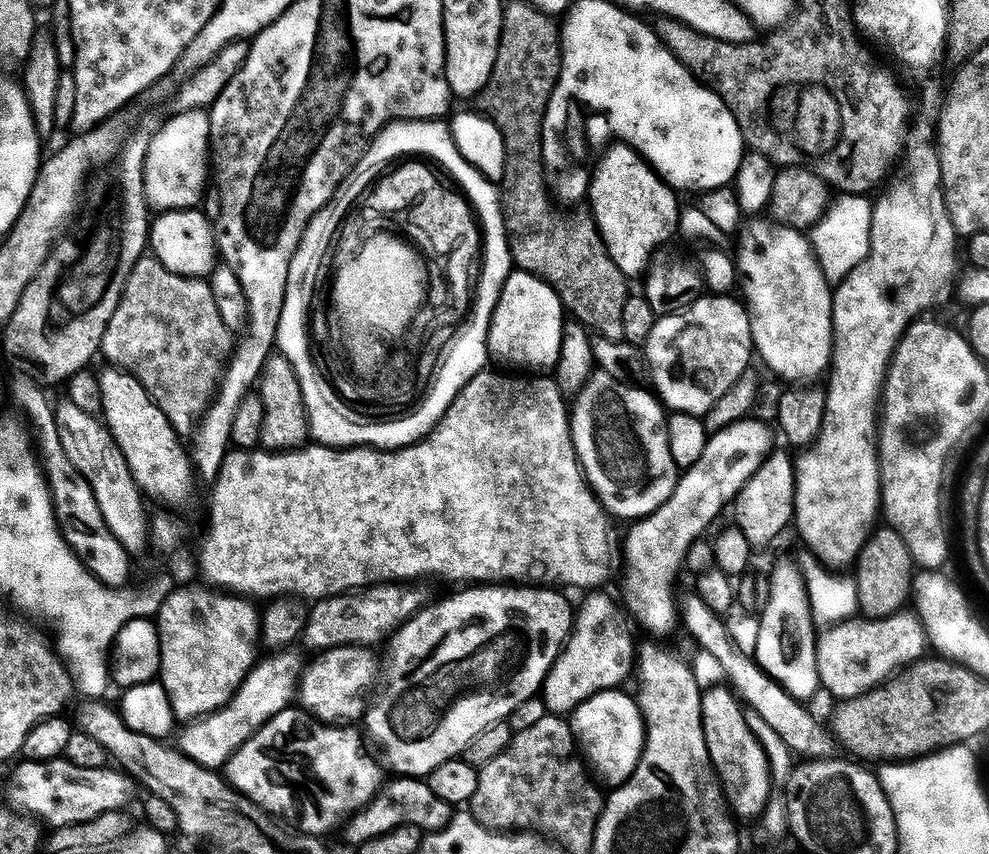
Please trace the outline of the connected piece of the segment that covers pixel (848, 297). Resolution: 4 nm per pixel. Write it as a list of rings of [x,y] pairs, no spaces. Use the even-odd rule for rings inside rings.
[[[932,142],[908,144],[906,160],[907,156],[908,173],[901,180],[893,179],[883,189],[884,197],[875,201],[872,210],[871,255],[839,283],[832,297],[834,371],[831,373],[832,389],[828,392],[828,404],[824,408],[824,429],[815,447],[816,452],[805,451],[801,455],[805,456],[795,461],[794,524],[799,535],[814,548],[812,550],[819,559],[830,566],[857,561],[877,527],[876,516],[878,520],[882,512],[878,417],[882,412],[882,393],[888,369],[892,366],[892,357],[905,332],[921,319],[922,314],[931,313],[928,311],[939,300],[951,294],[956,271],[960,268],[960,256],[962,260],[962,240],[952,221],[948,200],[944,197],[944,175],[937,145]],[[808,508],[812,508],[812,528],[808,528]]]

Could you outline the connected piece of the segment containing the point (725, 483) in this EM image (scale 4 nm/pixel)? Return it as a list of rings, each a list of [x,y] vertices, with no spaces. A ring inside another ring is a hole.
[[[747,418],[736,422],[723,431],[713,435],[703,451],[702,458],[694,467],[687,469],[677,481],[674,494],[658,511],[649,517],[633,523],[626,540],[626,554],[628,564],[633,569],[628,576],[634,587],[626,594],[628,604],[627,611],[643,622],[654,632],[668,632],[678,622],[678,604],[674,602],[672,584],[678,574],[685,567],[686,558],[696,541],[701,539],[704,533],[720,516],[724,508],[733,503],[742,489],[748,484],[750,478],[760,469],[764,461],[773,451],[772,434],[767,426]]]

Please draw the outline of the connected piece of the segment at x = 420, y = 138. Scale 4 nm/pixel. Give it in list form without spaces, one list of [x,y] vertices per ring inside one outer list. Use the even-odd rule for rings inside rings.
[[[437,120],[399,121],[384,128],[369,145],[368,151],[364,153],[363,159],[354,170],[355,174],[343,189],[341,196],[344,197],[344,202],[354,202],[364,188],[376,182],[377,168],[380,163],[384,163],[384,160],[391,160],[392,156],[398,156],[400,152],[410,151],[432,152],[432,156],[440,156],[440,160],[444,160],[444,164],[448,164],[449,168],[452,168],[457,176],[460,176],[460,180],[464,180],[464,184],[468,184],[468,191],[472,192],[473,200],[480,204],[480,211],[494,218],[501,215],[502,194],[497,185],[495,188],[484,176],[485,173],[481,169],[462,158],[457,144],[453,140],[451,127],[445,121]]]

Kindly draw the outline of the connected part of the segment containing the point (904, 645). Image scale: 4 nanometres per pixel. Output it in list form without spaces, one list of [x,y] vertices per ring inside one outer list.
[[[902,610],[882,619],[845,621],[830,626],[826,622],[817,621],[817,663],[823,689],[828,690],[837,701],[854,700],[891,681],[903,668],[909,667],[925,657],[928,650],[927,627],[917,613]]]

